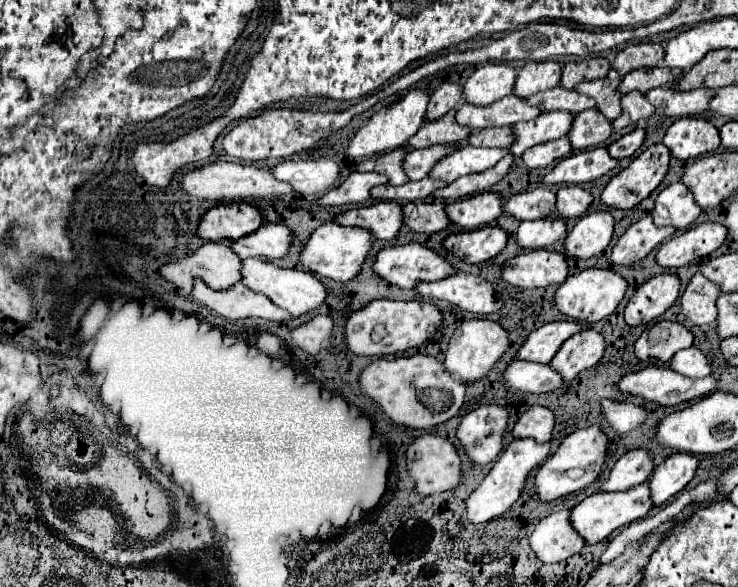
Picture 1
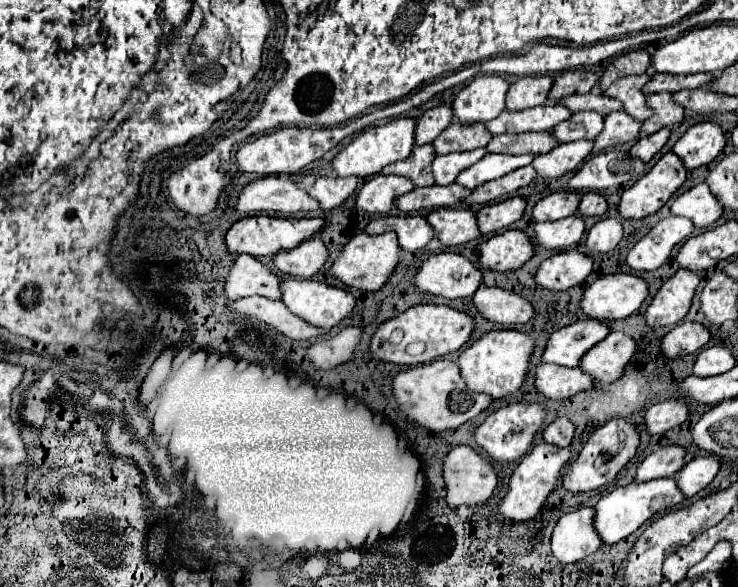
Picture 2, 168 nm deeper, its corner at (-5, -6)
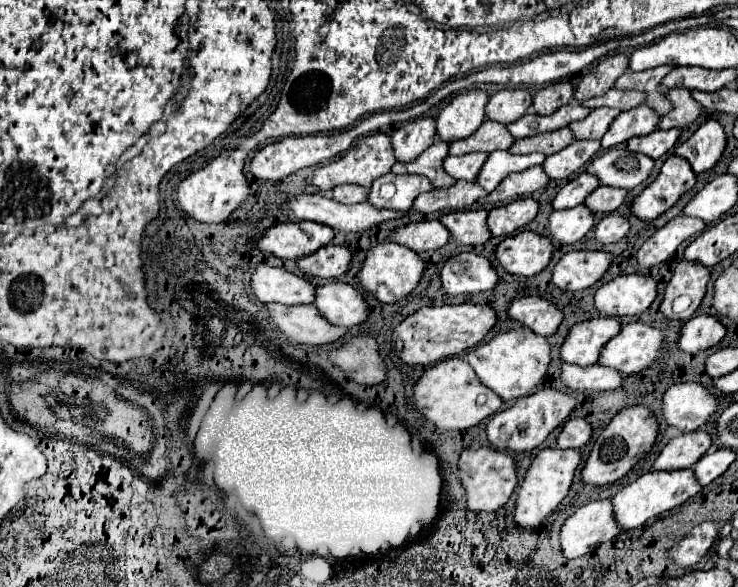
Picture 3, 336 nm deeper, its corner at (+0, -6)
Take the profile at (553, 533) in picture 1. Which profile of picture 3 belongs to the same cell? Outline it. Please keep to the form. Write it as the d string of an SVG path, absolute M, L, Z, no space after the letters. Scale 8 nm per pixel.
M610 499L590 501L564 521L560 543L566 559L576 559L592 553L598 545L614 539L618 533L622 533L622 527L618 527L614 519Z

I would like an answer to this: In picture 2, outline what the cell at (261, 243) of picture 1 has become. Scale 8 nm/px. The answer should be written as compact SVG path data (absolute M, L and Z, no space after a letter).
M319 237L305 239L305 243L299 243L291 251L279 251L279 255L273 257L273 263L279 271L285 275L309 279L313 277L325 263L327 249Z

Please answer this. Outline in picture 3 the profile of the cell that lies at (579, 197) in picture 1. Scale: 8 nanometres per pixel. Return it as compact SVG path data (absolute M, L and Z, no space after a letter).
M598 187L594 193L590 193L586 197L586 207L592 209L594 213L612 213L616 211L624 199L628 197L626 189L618 189L618 187Z

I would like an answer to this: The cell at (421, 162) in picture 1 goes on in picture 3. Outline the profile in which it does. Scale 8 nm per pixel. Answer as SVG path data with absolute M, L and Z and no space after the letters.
M468 153L468 155L460 155L460 157L448 157L444 161L444 169L454 179L476 181L478 179L478 171L482 169L482 163L486 159L488 159L486 153Z

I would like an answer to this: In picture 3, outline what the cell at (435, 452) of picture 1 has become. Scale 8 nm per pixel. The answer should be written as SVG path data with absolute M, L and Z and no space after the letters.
M480 447L480 449L466 449L458 463L462 485L466 489L468 497L468 509L480 513L480 511L498 511L504 507L512 495L512 491L518 485L518 463L512 455L504 451L496 451L492 447Z

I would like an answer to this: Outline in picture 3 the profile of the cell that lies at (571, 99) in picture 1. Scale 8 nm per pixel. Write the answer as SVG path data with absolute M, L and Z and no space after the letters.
M612 87L602 97L586 99L584 105L590 107L590 109L596 109L596 107L616 107L620 111L628 111L632 107L642 105L644 101L646 101L646 93L642 93L642 91L622 91L622 89Z

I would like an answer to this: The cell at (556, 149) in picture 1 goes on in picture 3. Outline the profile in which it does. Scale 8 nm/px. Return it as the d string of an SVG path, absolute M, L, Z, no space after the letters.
M574 141L560 153L550 155L542 167L546 169L550 179L564 179L584 169L598 151L600 151L600 141Z

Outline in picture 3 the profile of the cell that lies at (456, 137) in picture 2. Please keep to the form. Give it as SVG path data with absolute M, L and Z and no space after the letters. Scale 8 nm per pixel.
M484 121L474 135L468 139L462 139L458 143L450 143L450 155L466 155L472 151L484 151L492 153L496 149L508 149L514 145L514 137L502 123L494 121Z

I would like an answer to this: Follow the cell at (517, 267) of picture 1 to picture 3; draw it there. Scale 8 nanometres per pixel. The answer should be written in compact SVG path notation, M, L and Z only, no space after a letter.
M570 251L554 267L552 281L564 291L584 291L606 275L612 261L604 251Z

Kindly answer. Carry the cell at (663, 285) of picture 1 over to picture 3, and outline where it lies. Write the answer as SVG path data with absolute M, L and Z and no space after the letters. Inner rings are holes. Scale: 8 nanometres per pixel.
M680 261L674 269L674 275L666 287L666 295L662 301L660 311L668 317L668 319L680 319L680 321L688 321L694 311L700 307L704 295L706 295L706 285L710 281L710 269L700 265L700 263L690 263L690 261ZM680 295L686 295L692 299L690 307L686 311L676 313L672 309L674 299L678 299Z

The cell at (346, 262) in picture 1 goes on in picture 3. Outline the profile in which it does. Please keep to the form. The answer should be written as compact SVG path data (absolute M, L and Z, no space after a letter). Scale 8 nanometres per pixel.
M386 241L386 243L380 243L374 249L370 249L362 271L358 273L358 279L360 279L362 287L372 291L380 303L396 303L400 299L408 297L420 285L422 273L424 273L424 261L412 249Z

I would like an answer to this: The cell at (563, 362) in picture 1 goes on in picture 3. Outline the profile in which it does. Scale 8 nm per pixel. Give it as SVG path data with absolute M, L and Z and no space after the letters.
M642 321L622 325L618 337L610 339L600 353L600 365L614 367L622 375L638 373L662 357L664 331Z

